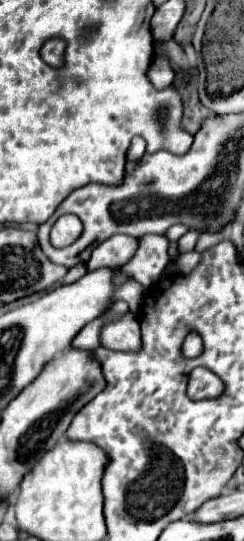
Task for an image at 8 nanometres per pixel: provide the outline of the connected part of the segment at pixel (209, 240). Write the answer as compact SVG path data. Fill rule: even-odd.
M224 230L217 231L217 233L203 233L203 235L199 237L197 245L195 245L195 251L197 251L197 253L203 253L203 251L215 247L217 243L221 243L225 237L227 237L227 231Z

